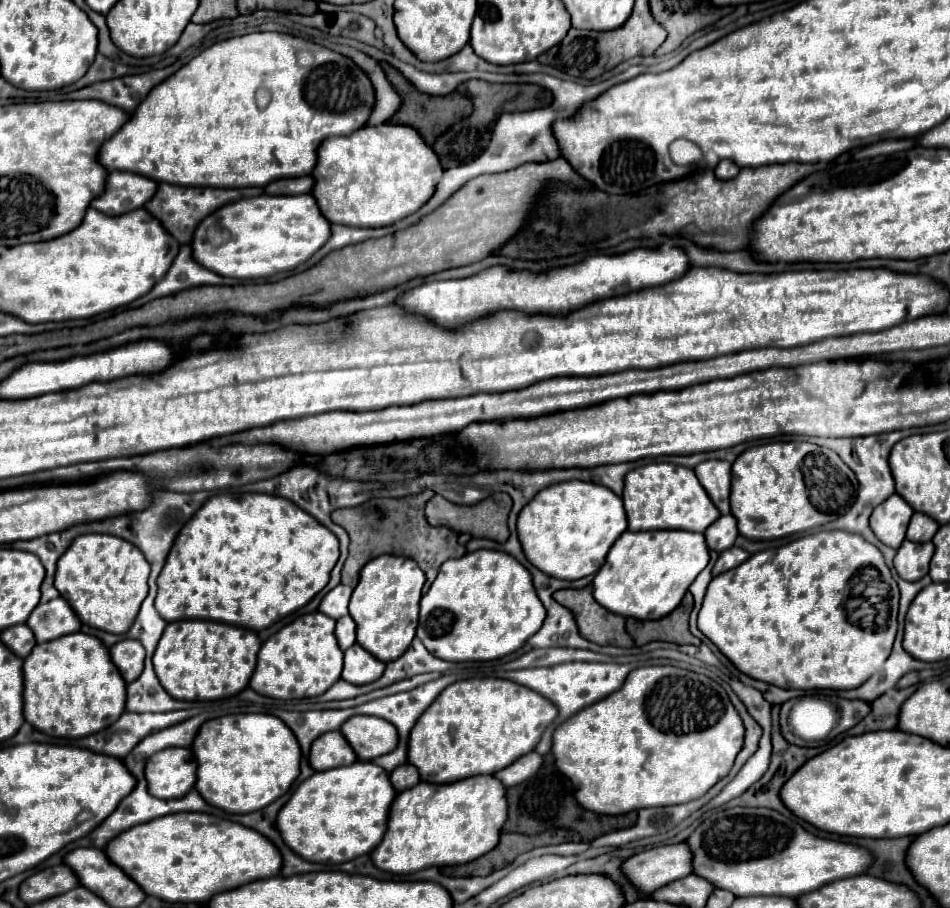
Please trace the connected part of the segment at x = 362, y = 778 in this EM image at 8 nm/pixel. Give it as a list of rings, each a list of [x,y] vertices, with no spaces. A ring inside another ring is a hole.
[[[353,762],[351,766],[331,768],[325,772],[315,772],[311,778],[301,782],[291,794],[289,802],[281,808],[277,816],[277,830],[289,848],[293,848],[301,858],[321,864],[343,864],[357,856],[369,854],[381,834],[385,834],[385,818],[389,818],[389,802],[397,796],[393,784],[389,784],[389,772],[373,762]]]

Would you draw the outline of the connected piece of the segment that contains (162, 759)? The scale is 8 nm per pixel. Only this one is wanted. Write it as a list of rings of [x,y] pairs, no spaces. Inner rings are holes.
[[[165,748],[153,754],[145,766],[149,794],[157,798],[181,798],[181,794],[193,790],[193,774],[197,774],[197,766],[193,766],[193,754],[189,754],[189,748]]]

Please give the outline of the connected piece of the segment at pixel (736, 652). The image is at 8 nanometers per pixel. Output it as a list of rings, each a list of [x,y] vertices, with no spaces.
[[[823,530],[817,534],[803,536],[787,546],[775,548],[775,550],[763,550],[753,556],[749,556],[741,566],[727,570],[719,576],[715,576],[707,588],[701,612],[699,612],[699,630],[747,676],[763,680],[767,684],[775,684],[779,688],[797,688],[797,690],[813,690],[813,688],[831,688],[831,690],[849,690],[861,686],[865,680],[869,680],[881,664],[887,660],[895,632],[897,632],[897,610],[899,610],[899,588],[897,582],[891,576],[891,570],[887,568],[883,554],[873,546],[871,542],[865,542],[859,534],[841,532],[841,530]]]

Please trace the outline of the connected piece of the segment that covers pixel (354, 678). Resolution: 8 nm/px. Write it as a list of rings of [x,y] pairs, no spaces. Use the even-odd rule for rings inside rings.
[[[353,644],[345,650],[345,666],[343,666],[343,680],[351,684],[369,684],[381,678],[385,670],[385,664],[371,656],[365,648],[359,644]]]

